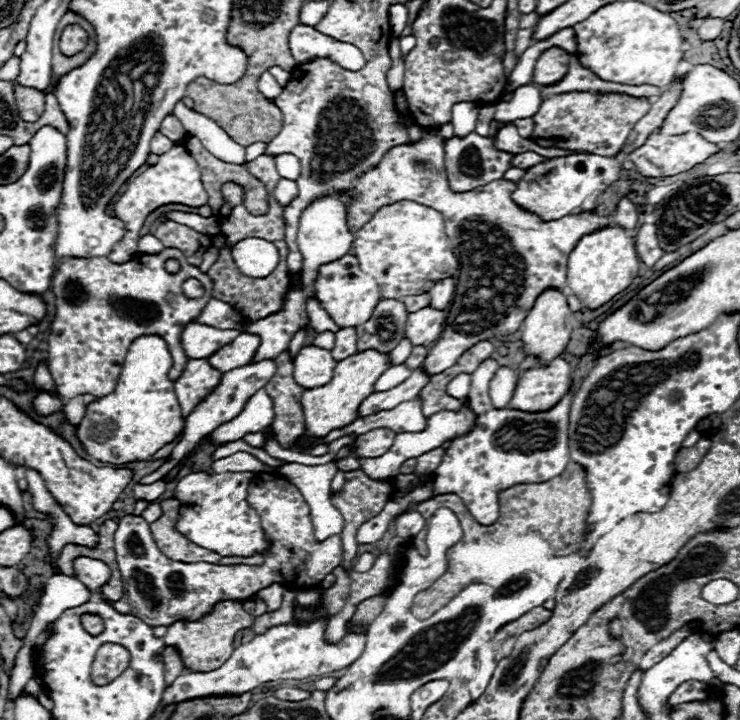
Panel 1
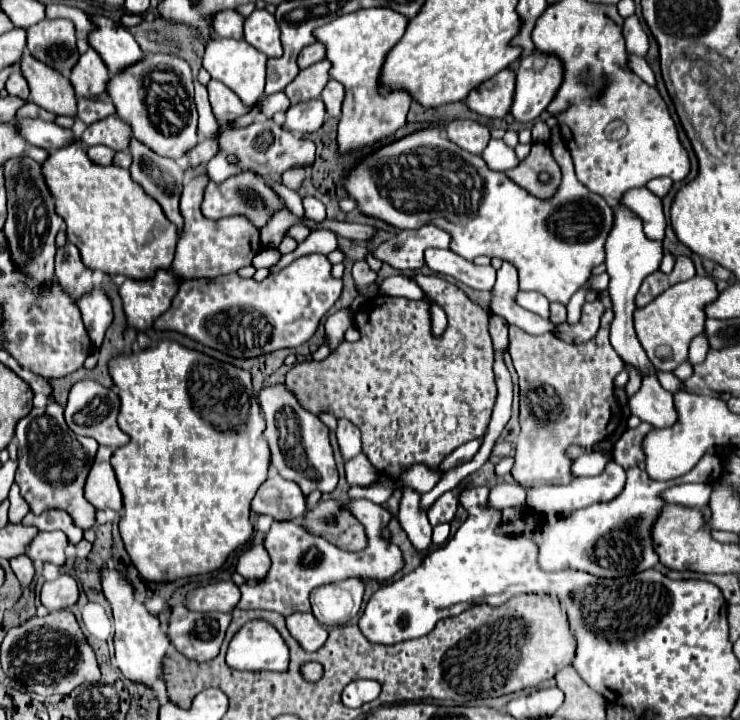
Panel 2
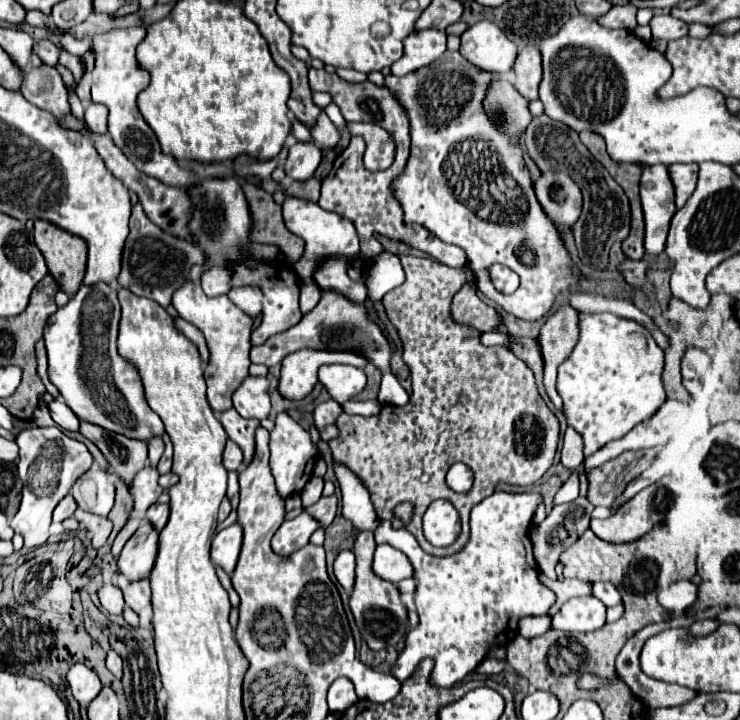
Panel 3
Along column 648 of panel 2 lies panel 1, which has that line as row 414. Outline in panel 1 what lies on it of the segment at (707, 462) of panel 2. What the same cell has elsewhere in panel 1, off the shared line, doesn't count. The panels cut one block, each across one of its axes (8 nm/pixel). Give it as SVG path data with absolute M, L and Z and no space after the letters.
M486 358L478 370L472 372L470 406L478 420L476 428L458 440L450 442L440 466L432 472L434 496L454 492L460 496L476 522L488 526L498 518L498 494L514 484L538 484L552 480L564 472L570 462L568 452L568 410L574 392L566 394L554 408L546 412L518 412L510 408L496 410L488 396L488 382L498 370L494 358Z

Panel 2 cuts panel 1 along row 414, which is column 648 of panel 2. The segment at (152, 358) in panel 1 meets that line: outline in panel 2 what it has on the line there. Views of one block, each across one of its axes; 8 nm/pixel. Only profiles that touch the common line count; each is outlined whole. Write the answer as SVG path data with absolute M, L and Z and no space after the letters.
M604 62L604 74L606 74L606 86L594 102L582 104L582 106L570 104L564 112L556 114L562 140L574 158L576 178L590 192L600 194L610 204L618 202L628 190L642 188L652 178L658 178L658 176L668 176L672 180L684 180L686 174L690 172L690 160L688 160L684 146L678 140L676 124L660 92L654 86L648 86L644 80L640 80L634 72L628 72L622 66L612 64L612 62Z

